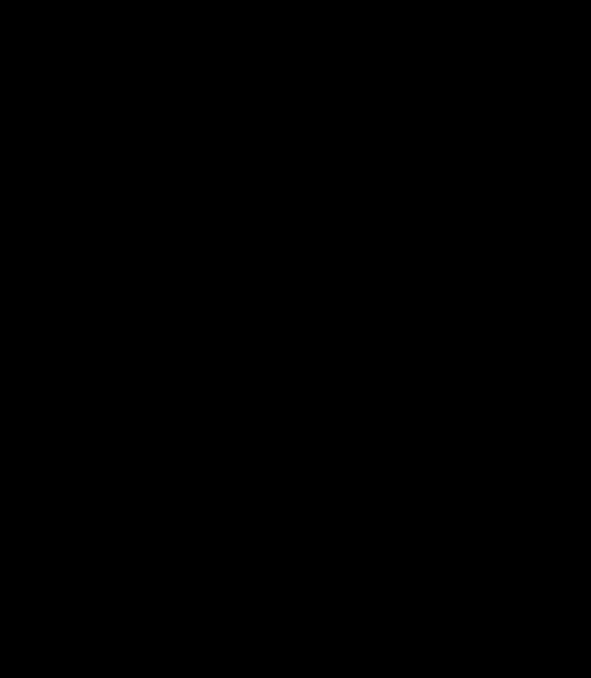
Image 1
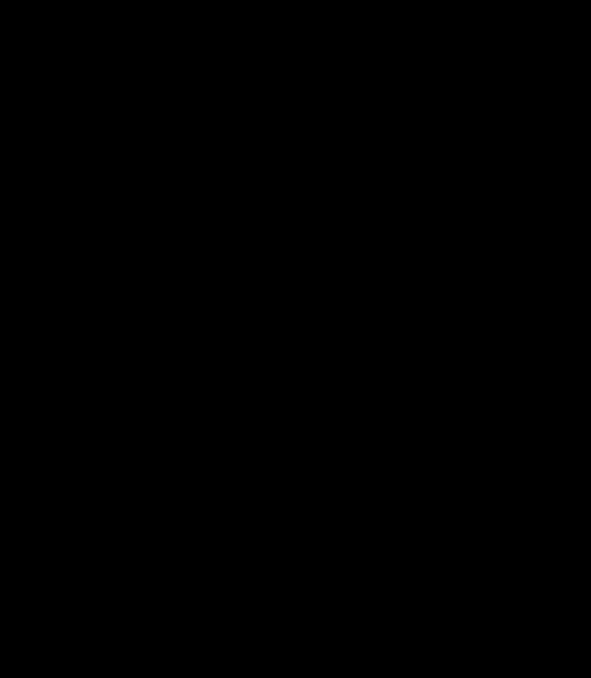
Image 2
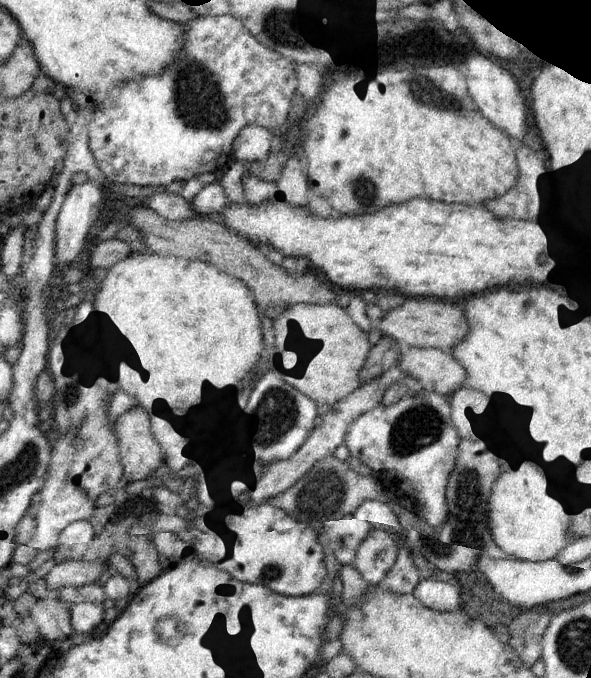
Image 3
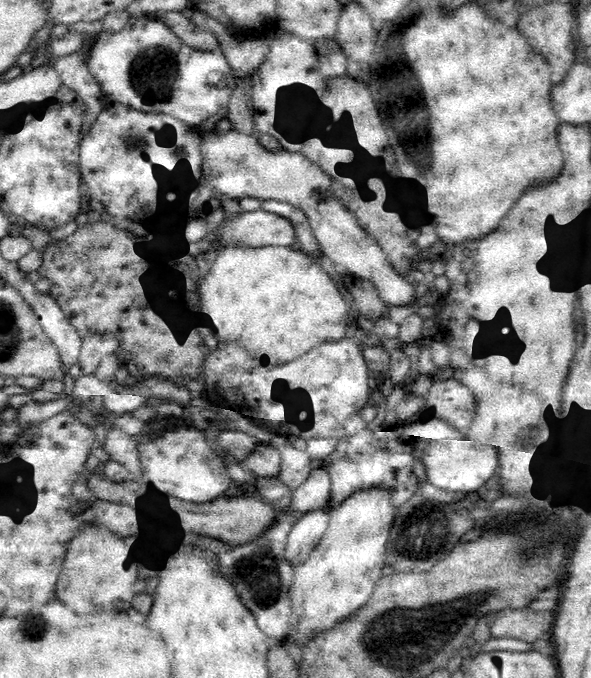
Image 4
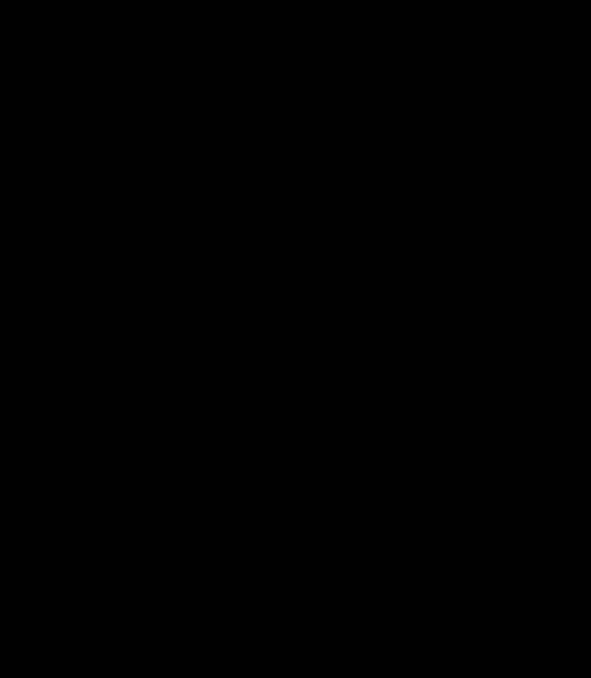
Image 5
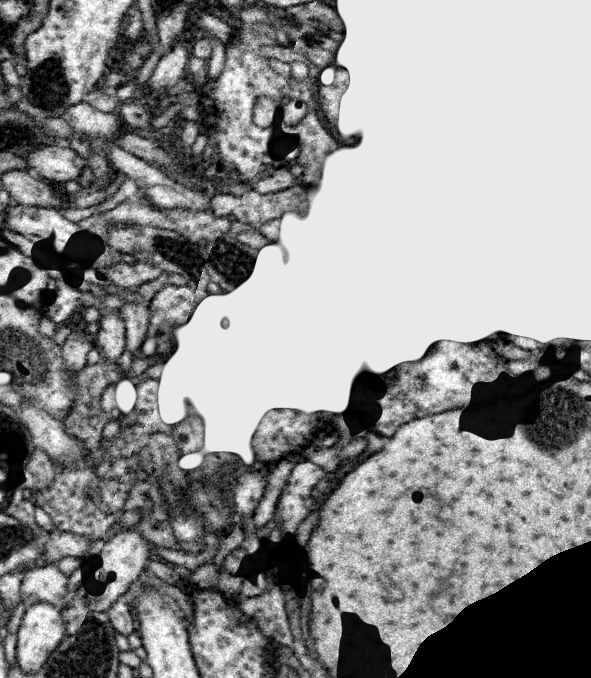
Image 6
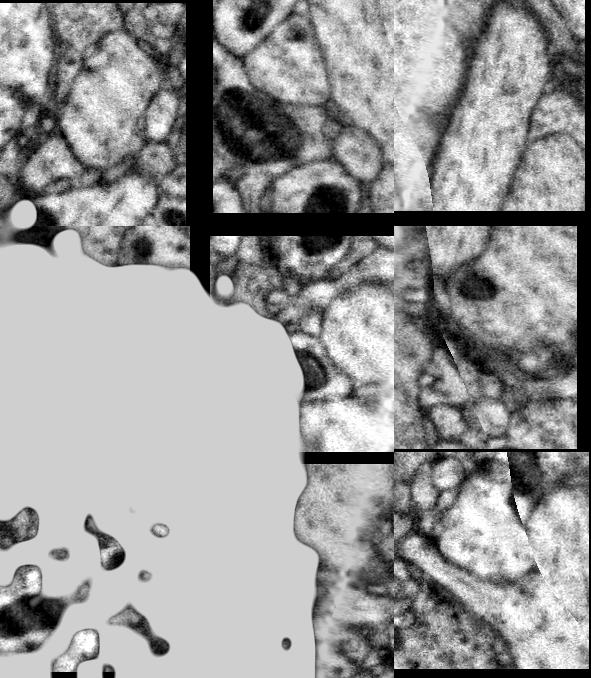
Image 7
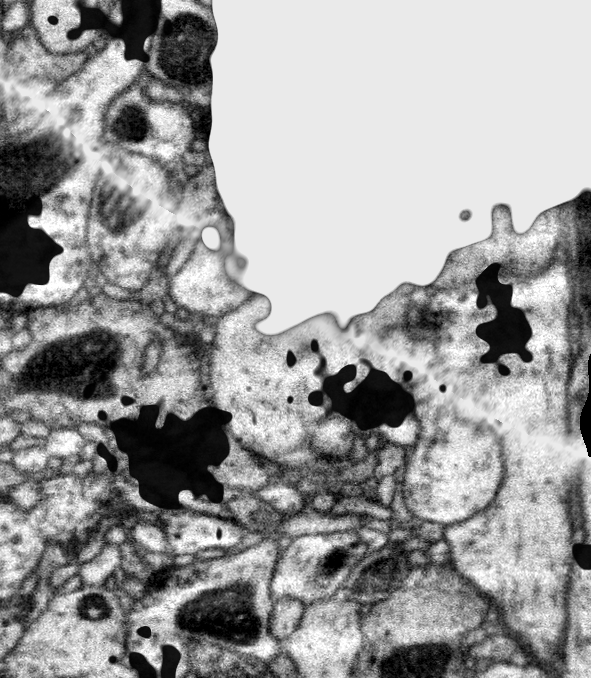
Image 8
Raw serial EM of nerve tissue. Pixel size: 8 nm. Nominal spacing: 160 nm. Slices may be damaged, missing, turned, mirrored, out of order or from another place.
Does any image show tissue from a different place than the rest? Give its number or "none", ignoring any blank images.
6

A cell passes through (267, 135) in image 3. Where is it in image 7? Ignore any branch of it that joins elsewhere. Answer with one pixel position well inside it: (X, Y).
(489, 418)

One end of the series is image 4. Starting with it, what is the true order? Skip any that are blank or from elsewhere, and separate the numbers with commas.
4, 8, 7, 3

